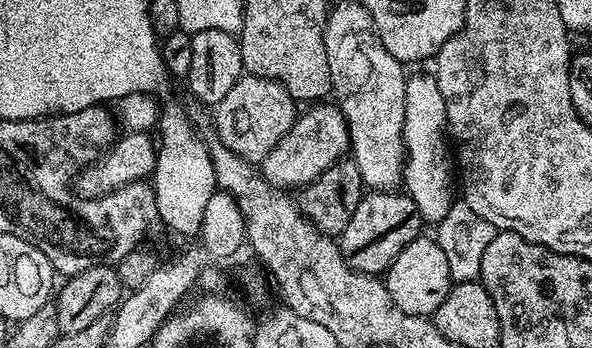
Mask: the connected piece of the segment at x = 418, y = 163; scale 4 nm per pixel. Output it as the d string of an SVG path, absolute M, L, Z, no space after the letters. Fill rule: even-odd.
M408 75L405 86L405 122L403 123L403 184L411 195L421 218L431 226L438 226L457 203L457 192L451 189L453 156L447 153L449 129L445 114L445 98L441 98L441 86L437 86L434 75Z

